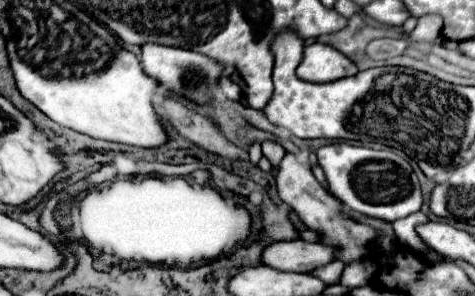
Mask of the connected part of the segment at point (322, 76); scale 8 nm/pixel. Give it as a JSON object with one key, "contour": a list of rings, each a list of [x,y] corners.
{"contour":[[[314,42],[304,48],[304,56],[296,74],[306,82],[332,82],[344,76],[358,74],[358,68],[336,48]]]}

